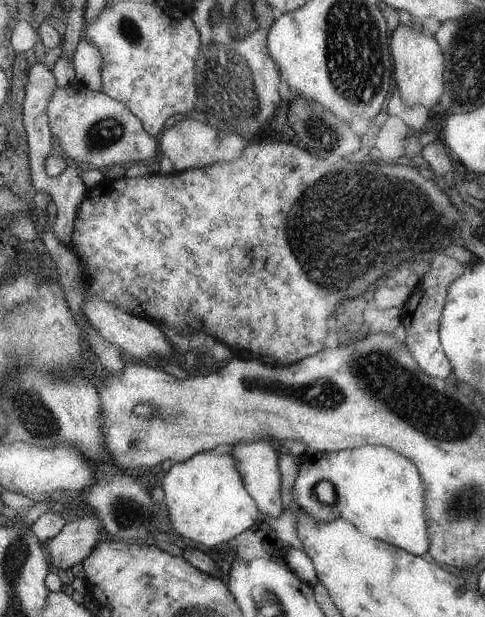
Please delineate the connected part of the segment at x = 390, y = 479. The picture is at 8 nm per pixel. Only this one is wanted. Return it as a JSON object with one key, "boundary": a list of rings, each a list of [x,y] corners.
{"boundary":[[[364,445],[310,454],[299,464],[291,492],[294,508],[304,510],[318,522],[328,524],[342,518],[364,533],[366,538],[394,544],[414,555],[429,550],[429,525],[421,475],[412,461],[393,449]]]}

